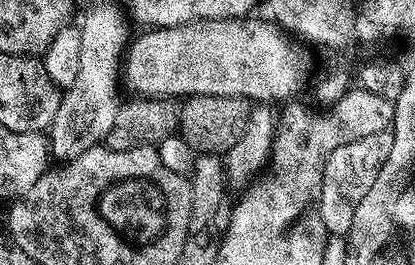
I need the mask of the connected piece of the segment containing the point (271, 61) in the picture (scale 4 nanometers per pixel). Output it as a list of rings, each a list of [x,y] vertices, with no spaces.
[[[255,17],[198,18],[196,22],[144,29],[140,38],[130,39],[122,55],[122,85],[128,86],[132,95],[160,100],[183,100],[193,94],[242,98],[255,104],[294,99],[311,74],[311,58],[274,21]]]

